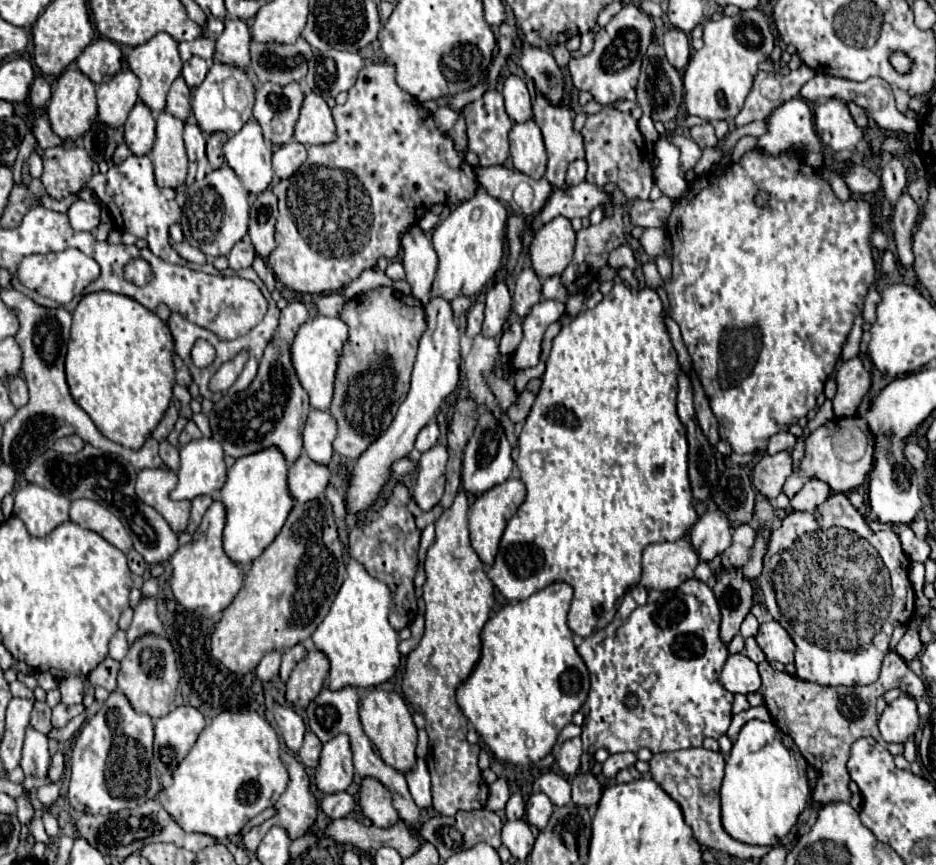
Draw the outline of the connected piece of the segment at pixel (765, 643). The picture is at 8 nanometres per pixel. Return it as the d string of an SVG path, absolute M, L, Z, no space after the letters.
M770 620L760 624L760 630L756 634L758 646L764 650L766 660L778 660L782 664L794 662L794 642L788 636L788 632L780 626L778 620Z

